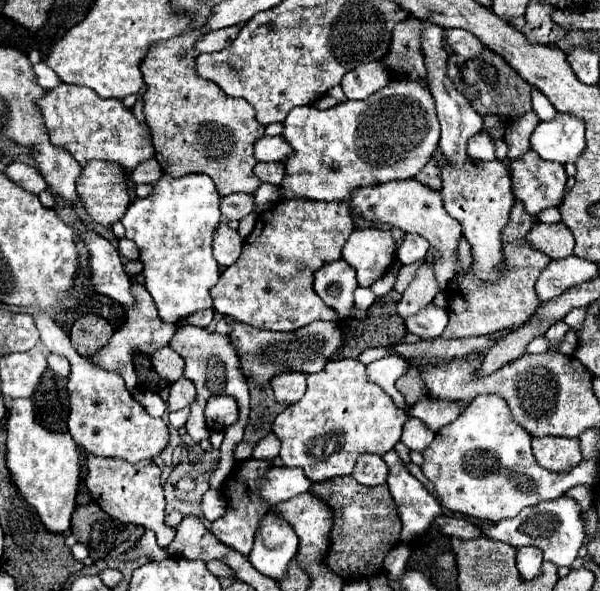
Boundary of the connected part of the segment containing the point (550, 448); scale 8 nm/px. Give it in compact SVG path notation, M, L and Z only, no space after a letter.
M541 436L533 438L533 454L537 462L551 472L565 472L583 460L579 438Z

